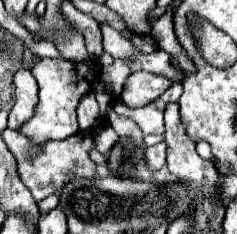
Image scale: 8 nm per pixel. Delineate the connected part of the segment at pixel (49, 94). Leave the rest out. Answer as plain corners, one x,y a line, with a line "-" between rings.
41,59
31,71
39,83
39,103
35,107
35,115
17,131
29,137
33,147
39,147
51,139
67,139
77,133
79,125
75,109
85,93
93,89
93,83
99,77
99,67
93,63
73,63
65,59

